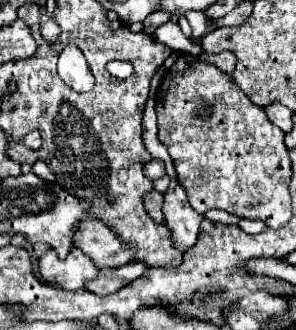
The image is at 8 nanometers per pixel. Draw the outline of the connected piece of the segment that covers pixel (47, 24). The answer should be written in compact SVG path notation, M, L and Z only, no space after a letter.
M42 16L42 20L40 20L40 26L42 26L42 36L48 40L48 42L54 42L56 38L58 38L58 34L60 34L60 28L58 28L58 24L50 18L50 16Z

